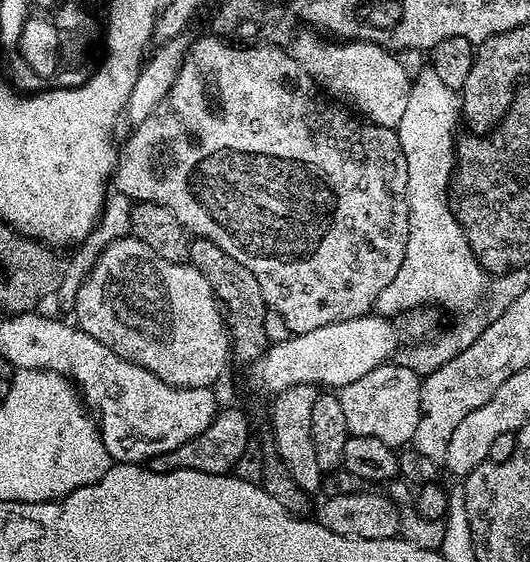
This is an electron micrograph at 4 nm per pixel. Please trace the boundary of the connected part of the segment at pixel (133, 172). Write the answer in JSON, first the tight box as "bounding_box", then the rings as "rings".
{"bounding_box":[114,34,410,334],"rings":[[[206,34],[201,40],[193,39],[184,55],[182,70],[178,70],[178,78],[174,78],[174,86],[170,86],[166,98],[158,102],[154,114],[150,114],[146,122],[131,129],[132,137],[125,142],[124,148],[122,144],[114,173],[114,188],[133,202],[161,204],[182,222],[182,226],[193,237],[214,242],[214,246],[222,246],[230,258],[238,258],[246,270],[257,276],[265,305],[277,311],[290,332],[295,334],[318,330],[318,326],[330,326],[330,322],[346,322],[350,318],[369,315],[375,309],[378,294],[393,281],[402,265],[407,235],[410,234],[406,159],[403,158],[396,128],[383,128],[357,118],[347,107],[333,102],[321,91],[310,74],[298,66],[291,51],[284,49],[283,52],[266,43],[270,42],[237,46],[213,34]]]}

